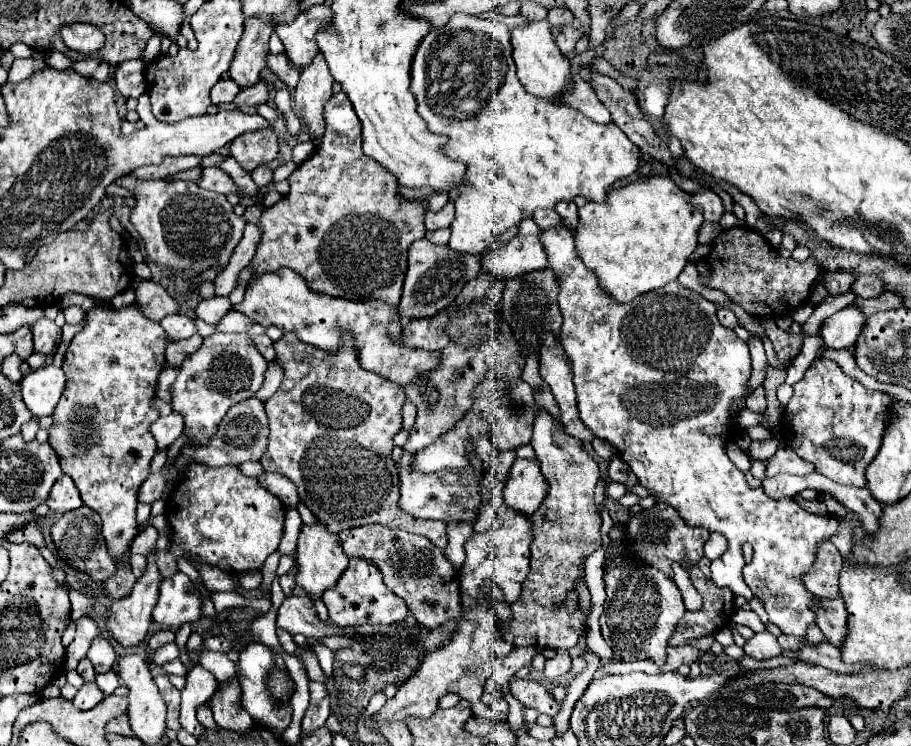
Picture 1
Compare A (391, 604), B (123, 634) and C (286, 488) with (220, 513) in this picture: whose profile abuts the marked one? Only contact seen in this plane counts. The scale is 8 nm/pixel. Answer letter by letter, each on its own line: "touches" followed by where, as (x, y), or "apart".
A: apart
B: touches (157, 566)
C: touches (271, 492)

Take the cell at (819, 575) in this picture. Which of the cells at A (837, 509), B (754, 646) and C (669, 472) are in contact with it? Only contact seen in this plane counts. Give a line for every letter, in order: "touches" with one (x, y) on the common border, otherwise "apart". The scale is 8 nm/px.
A: apart
B: apart
C: touches (811, 568)

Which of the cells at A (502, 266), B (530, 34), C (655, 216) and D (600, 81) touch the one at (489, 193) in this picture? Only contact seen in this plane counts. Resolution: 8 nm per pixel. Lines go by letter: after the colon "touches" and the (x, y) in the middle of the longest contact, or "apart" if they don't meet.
A: touches (523, 220)
B: touches (519, 79)
C: touches (602, 201)
D: touches (628, 137)

